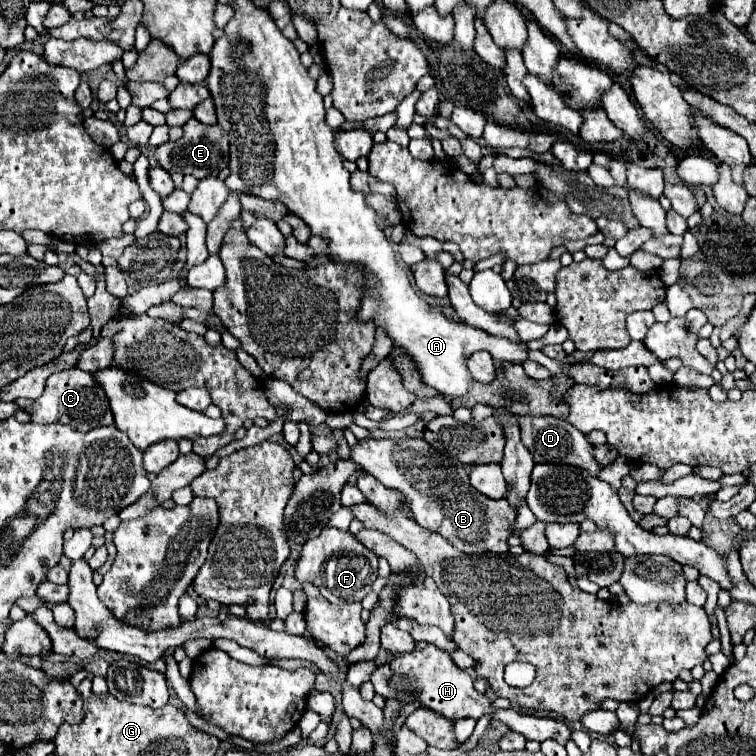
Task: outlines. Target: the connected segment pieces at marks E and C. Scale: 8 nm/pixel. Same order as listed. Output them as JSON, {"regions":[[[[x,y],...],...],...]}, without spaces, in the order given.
{"regions":[[[[196,118],[184,124],[184,136],[178,142],[168,140],[156,146],[152,152],[158,166],[164,168],[166,172],[182,172],[182,174],[192,174],[196,178],[218,176],[218,172],[228,166],[228,140],[224,132],[218,126],[204,126]]],[[[78,368],[54,372],[54,376],[50,376],[46,380],[46,388],[44,388],[42,396],[38,400],[34,400],[30,410],[26,410],[26,412],[30,414],[32,422],[36,422],[36,424],[60,422],[60,424],[70,424],[74,430],[80,430],[80,432],[88,432],[90,428],[114,424],[112,410],[110,410],[110,404],[108,404],[108,398],[104,394],[102,386],[94,380],[94,376],[90,372],[84,372]]]]}

